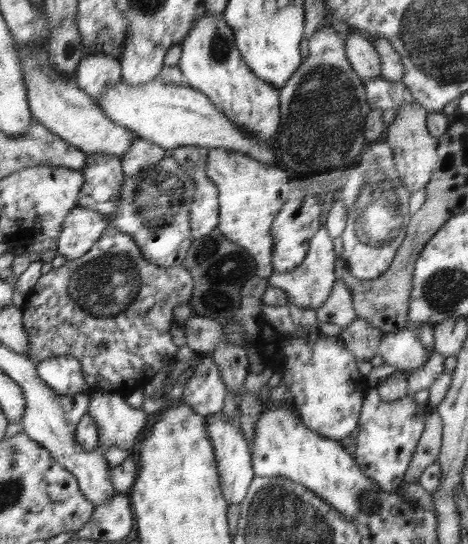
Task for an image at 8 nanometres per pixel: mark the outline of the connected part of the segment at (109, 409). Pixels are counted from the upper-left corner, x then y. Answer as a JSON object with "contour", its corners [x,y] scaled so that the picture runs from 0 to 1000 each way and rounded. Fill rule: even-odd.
{"contour":[[[194,719],[179,724],[192,735],[188,743],[188,763],[201,770],[205,785],[209,785],[212,822],[207,831],[239,822],[256,820],[267,827],[278,827],[282,822],[293,822],[299,805],[299,796],[310,790],[316,763],[301,750],[286,750],[269,739],[269,728],[250,722],[229,722],[229,719]]]}

